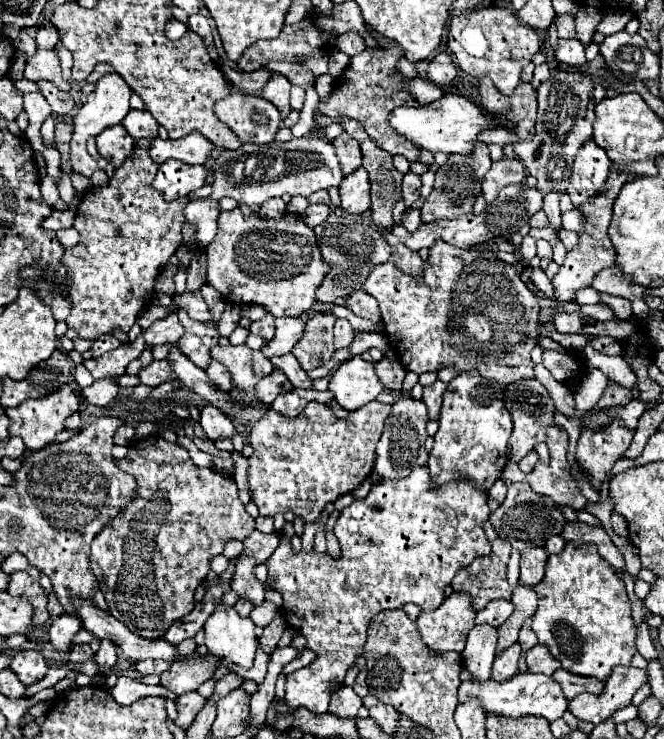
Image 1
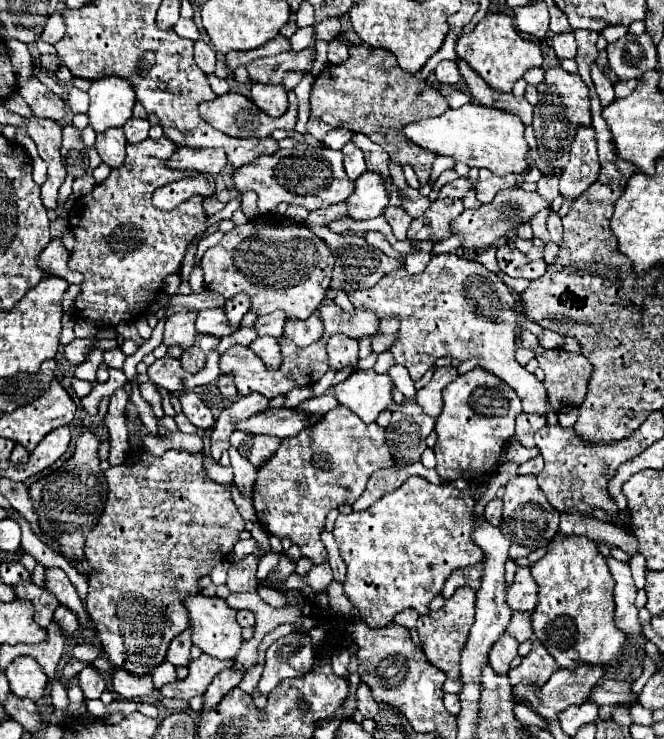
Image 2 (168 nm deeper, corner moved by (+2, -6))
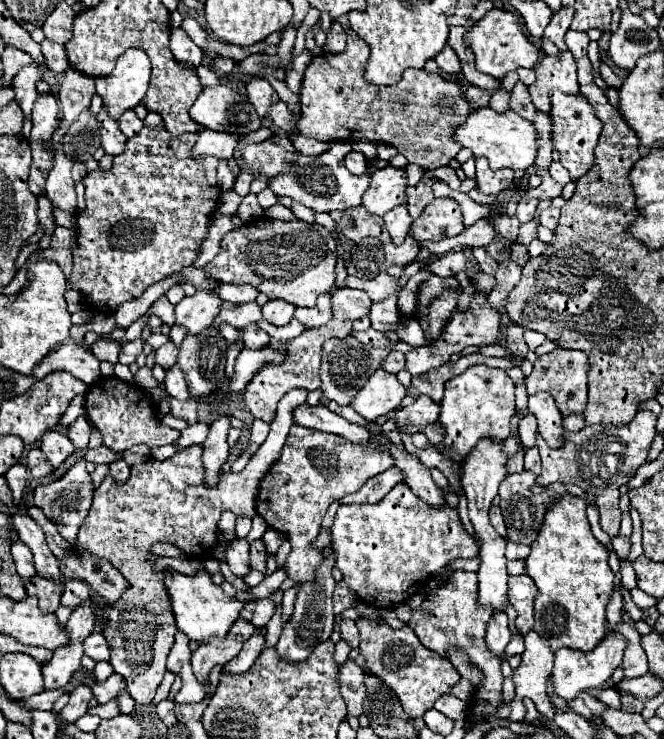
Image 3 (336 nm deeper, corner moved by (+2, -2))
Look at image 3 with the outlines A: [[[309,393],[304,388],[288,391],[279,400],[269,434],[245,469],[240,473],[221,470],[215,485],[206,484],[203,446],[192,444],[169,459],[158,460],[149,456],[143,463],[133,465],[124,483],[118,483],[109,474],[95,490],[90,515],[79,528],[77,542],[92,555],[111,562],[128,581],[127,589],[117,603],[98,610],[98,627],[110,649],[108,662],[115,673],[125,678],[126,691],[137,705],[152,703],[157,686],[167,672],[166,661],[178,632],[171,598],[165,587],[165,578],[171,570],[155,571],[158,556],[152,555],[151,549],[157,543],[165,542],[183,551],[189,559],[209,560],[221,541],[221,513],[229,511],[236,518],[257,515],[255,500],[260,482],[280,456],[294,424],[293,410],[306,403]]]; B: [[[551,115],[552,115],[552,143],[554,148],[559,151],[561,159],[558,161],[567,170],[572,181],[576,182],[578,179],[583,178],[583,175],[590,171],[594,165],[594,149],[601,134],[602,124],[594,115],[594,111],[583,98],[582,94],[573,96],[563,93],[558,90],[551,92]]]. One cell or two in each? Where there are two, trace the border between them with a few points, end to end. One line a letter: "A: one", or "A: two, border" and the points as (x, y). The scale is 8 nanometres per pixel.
A: one
B: one

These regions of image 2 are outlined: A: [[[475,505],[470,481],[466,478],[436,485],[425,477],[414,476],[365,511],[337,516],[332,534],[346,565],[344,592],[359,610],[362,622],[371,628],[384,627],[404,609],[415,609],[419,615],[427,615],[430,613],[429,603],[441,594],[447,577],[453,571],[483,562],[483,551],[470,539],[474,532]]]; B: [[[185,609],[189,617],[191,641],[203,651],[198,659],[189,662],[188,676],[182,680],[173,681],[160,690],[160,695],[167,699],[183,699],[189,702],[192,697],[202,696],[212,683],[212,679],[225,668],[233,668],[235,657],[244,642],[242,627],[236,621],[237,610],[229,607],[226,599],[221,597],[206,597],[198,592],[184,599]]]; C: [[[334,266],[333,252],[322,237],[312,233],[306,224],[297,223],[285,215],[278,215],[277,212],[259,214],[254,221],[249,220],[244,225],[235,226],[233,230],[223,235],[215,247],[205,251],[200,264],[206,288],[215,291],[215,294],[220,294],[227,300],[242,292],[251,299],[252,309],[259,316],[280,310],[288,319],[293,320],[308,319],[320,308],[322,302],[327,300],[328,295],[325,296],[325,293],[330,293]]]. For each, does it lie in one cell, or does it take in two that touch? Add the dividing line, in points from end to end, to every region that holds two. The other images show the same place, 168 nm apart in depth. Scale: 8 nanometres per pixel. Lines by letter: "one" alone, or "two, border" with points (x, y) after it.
A: one
B: two, border (203, 653), (220, 659), (233, 660)
C: one

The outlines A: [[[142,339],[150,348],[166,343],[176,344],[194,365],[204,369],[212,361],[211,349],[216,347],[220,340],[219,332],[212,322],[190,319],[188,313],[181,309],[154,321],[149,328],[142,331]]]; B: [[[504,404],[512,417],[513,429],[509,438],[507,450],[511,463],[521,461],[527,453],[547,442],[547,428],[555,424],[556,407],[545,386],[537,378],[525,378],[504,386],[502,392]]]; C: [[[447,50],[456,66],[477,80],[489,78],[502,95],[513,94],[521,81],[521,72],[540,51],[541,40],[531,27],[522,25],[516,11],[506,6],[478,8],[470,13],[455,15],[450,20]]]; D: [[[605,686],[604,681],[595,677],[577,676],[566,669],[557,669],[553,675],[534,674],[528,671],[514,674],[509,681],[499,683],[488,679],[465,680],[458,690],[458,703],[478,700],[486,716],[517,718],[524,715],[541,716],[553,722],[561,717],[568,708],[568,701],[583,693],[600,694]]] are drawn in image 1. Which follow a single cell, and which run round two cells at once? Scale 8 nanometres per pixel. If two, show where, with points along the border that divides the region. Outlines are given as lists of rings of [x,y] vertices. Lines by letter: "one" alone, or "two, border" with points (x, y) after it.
A: two, border (176, 313), (184, 330), (177, 343)
B: one
C: one
D: two, border (551, 676), (560, 688), (568, 700)

